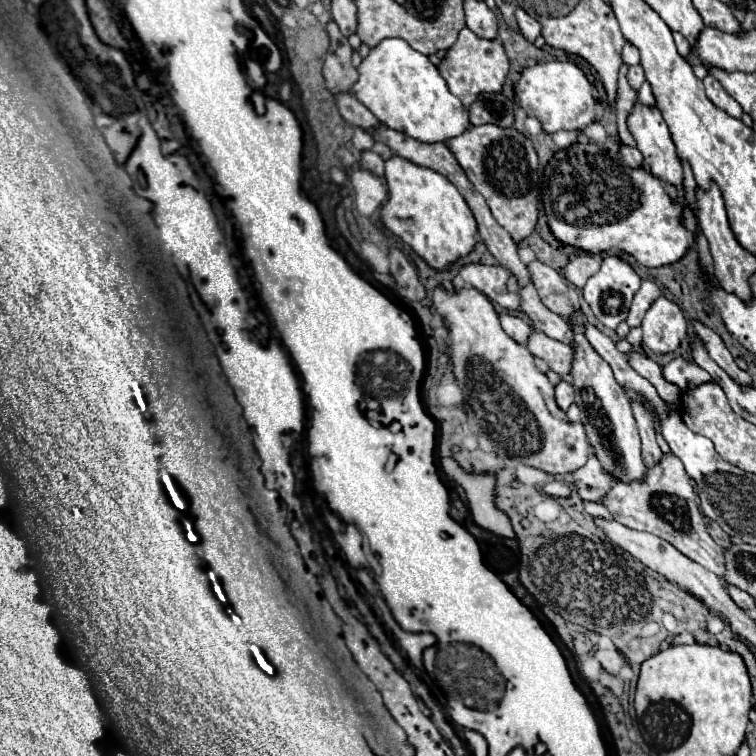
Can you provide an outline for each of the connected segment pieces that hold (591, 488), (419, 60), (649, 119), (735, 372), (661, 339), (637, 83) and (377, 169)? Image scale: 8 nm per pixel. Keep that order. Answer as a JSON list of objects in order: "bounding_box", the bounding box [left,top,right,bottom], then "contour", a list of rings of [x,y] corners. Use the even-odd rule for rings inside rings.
[{"bounding_box":[568,454,612,504],"contour":[[[590,454],[586,466],[582,466],[578,472],[572,472],[568,478],[572,478],[572,484],[576,486],[576,492],[588,500],[588,502],[596,502],[602,504],[602,500],[606,498],[606,494],[612,488],[612,480],[610,476],[606,476],[598,464],[598,460],[594,460],[594,456]]]},{"bounding_box":[354,38,470,144],"contour":[[[402,38],[382,40],[362,60],[360,78],[354,84],[354,96],[388,128],[398,130],[424,144],[448,144],[450,138],[470,128],[468,110],[450,94],[446,80],[428,56],[412,50]]]},{"bounding_box":[626,100,684,204],"contour":[[[636,100],[634,106],[632,106],[632,110],[630,110],[630,114],[628,114],[628,118],[626,118],[626,124],[628,124],[630,134],[632,134],[634,140],[636,140],[638,150],[640,150],[642,156],[644,156],[644,168],[648,168],[654,176],[658,176],[658,178],[664,182],[664,186],[666,186],[670,198],[680,200],[680,202],[684,204],[682,164],[680,164],[678,156],[676,156],[676,148],[674,148],[674,142],[672,142],[672,138],[670,138],[670,130],[668,130],[668,126],[666,126],[666,122],[664,122],[660,110],[658,110],[656,106],[646,106],[646,104],[642,104],[642,102]]]},{"bounding_box":[694,322,752,388],"contour":[[[694,322],[694,330],[696,330],[698,338],[702,338],[702,342],[706,344],[706,350],[708,350],[710,358],[712,358],[738,386],[750,388],[750,386],[752,386],[750,374],[748,374],[748,372],[742,372],[742,370],[736,366],[734,358],[732,358],[730,352],[726,350],[726,346],[724,346],[724,342],[720,340],[720,336],[718,336],[716,332],[712,332],[710,328],[706,328],[704,324],[700,324],[700,322]]]},{"bounding_box":[642,296,688,354],"contour":[[[660,296],[642,320],[642,344],[652,354],[668,354],[680,346],[686,330],[688,322],[680,306],[666,296]]]},{"bounding_box":[628,66,644,90],"contour":[[[630,66],[630,68],[628,68],[628,82],[630,82],[630,86],[632,86],[634,90],[638,90],[638,88],[642,86],[642,82],[644,82],[644,72],[642,72],[640,66]]]},{"bounding_box":[360,150,384,176],"contour":[[[372,150],[362,152],[362,162],[360,162],[360,166],[362,166],[364,170],[376,174],[376,176],[384,176],[384,160],[382,160],[376,152],[372,152]]]}]

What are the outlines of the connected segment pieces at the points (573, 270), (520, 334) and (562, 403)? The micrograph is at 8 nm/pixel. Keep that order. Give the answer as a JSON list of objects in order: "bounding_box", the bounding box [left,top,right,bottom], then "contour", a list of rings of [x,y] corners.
[{"bounding_box":[564,252,600,288],"contour":[[[580,252],[580,254],[574,254],[568,264],[564,266],[564,276],[578,288],[582,288],[586,284],[586,280],[598,272],[600,268],[600,262],[598,258],[594,258],[592,254],[588,252]]]},{"bounding_box":[500,314,532,344],"contour":[[[500,314],[500,322],[502,322],[504,332],[506,332],[512,340],[516,340],[518,344],[528,342],[532,328],[530,328],[530,324],[528,324],[524,318],[520,318],[520,316],[516,316],[516,314]]]},{"bounding_box":[556,380,574,410],"contour":[[[560,380],[560,384],[556,386],[556,402],[562,410],[568,410],[568,406],[574,402],[574,388],[570,382]]]}]

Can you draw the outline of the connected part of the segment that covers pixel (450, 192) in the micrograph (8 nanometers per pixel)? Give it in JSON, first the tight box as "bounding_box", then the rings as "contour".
{"bounding_box":[382,156,478,272],"contour":[[[400,156],[386,162],[388,202],[382,206],[382,222],[400,236],[432,270],[442,272],[468,256],[478,244],[476,220],[460,192],[438,172],[420,168]]]}

